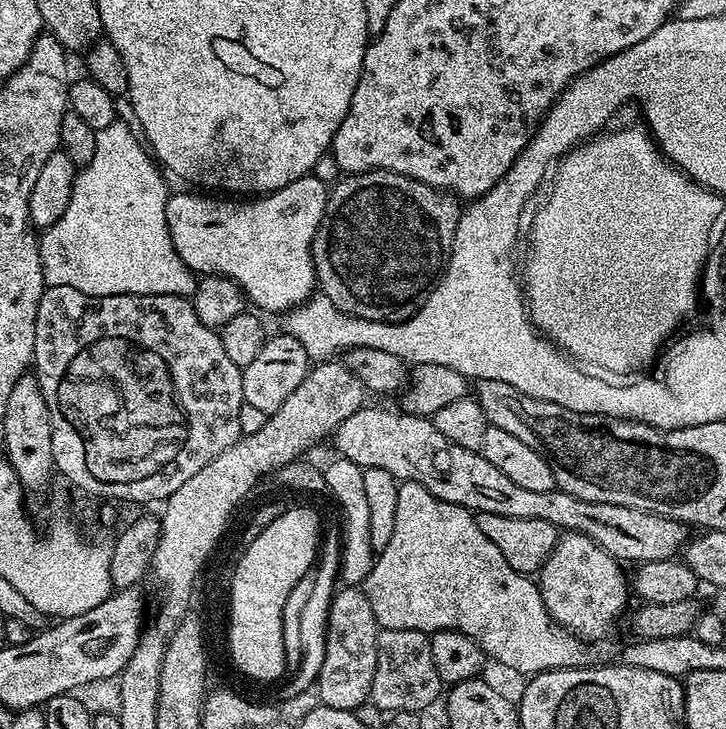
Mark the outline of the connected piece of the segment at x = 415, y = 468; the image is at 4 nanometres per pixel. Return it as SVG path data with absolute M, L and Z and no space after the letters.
M360 408L334 433L336 448L343 459L354 462L359 468L378 468L394 474L398 482L409 480L434 494L442 502L457 504L467 508L469 512L485 512L486 514L502 514L508 518L542 518L542 522L550 522L558 530L580 532L589 536L595 544L602 546L614 559L627 562L636 560L670 560L683 549L690 539L689 525L678 522L669 516L659 516L646 510L638 510L630 506L614 506L606 502L586 502L582 498L574 498L574 494L566 494L559 490L525 490L517 486L511 478L506 478L502 470L498 470L479 450L458 446L458 442L450 442L442 430L438 430L427 416L415 416L403 410L392 408Z

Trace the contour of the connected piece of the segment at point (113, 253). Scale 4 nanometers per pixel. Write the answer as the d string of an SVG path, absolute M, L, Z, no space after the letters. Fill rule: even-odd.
M117 122L106 126L106 130L97 132L94 142L94 158L90 158L90 162L77 171L74 194L70 194L70 206L66 206L66 214L62 214L62 218L58 218L58 222L54 222L48 228L43 229L42 235L39 237L40 261L42 262L45 285L74 286L74 290L82 290L82 294L90 294L91 296L157 296L158 294L170 294L171 296L191 297L192 291L196 288L198 276L197 273L188 269L186 262L182 262L182 258L178 258L178 254L174 250L174 242L170 238L170 230L166 226L166 206L168 205L170 189L164 185L163 175L165 176L165 173L162 171L161 165L154 159L151 151L140 145L137 139L130 134L127 124Z

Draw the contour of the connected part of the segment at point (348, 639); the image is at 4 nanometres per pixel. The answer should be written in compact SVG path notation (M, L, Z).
M356 586L341 587L333 595L328 611L326 654L322 658L320 677L314 682L321 692L321 704L334 706L334 710L353 710L370 700L376 665L377 631L374 610L370 610L364 591Z

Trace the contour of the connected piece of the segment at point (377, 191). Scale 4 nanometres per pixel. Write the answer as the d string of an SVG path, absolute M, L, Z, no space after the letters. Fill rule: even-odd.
M379 170L358 172L337 179L331 185L324 217L318 226L316 236L312 239L312 265L316 268L316 283L319 291L326 298L330 298L330 302L334 302L334 306L338 306L338 310L342 310L346 314L371 320L387 320L389 324L401 324L412 315L414 309L424 305L424 299L431 294L436 281L444 275L444 267L447 266L448 259L452 257L454 230L458 226L462 211L461 205L458 206L455 202L457 203L449 193L439 188L431 188L429 184L423 184L397 172L381 172Z

